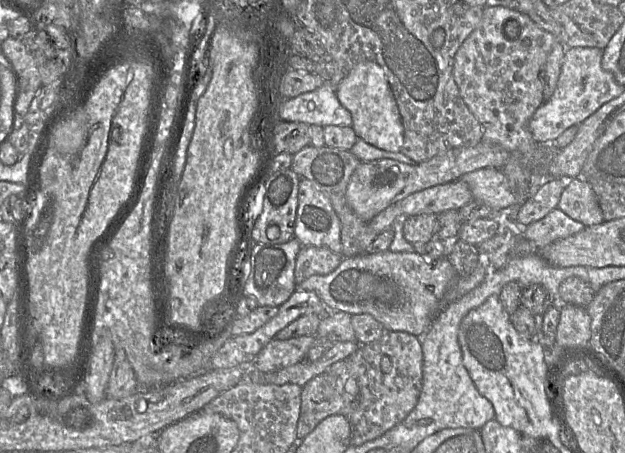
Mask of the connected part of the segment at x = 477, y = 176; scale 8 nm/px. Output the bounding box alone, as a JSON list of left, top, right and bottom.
[462,168,516,212]

